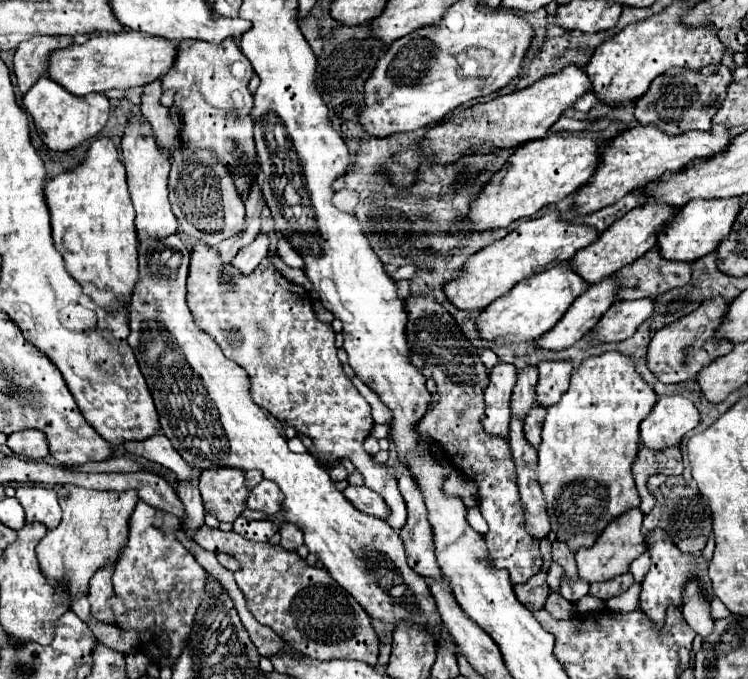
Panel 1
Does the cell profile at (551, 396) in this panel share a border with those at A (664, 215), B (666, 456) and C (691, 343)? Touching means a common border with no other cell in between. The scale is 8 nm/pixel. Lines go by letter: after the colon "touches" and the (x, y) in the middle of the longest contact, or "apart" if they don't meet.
A: apart
B: apart
C: apart

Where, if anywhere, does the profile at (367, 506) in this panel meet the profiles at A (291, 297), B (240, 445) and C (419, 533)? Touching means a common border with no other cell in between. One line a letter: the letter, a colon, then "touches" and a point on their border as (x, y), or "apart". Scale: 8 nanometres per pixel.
A: touches (381, 496)
B: touches (360, 510)
C: apart

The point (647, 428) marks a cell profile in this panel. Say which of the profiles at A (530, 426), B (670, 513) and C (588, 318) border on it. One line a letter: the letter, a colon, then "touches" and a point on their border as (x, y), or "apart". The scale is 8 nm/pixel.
A: apart
B: apart
C: apart

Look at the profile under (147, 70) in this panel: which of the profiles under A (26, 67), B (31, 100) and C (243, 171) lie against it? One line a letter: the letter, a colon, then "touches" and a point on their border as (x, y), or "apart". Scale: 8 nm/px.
A: touches (51, 52)
B: touches (71, 91)
C: touches (173, 61)

